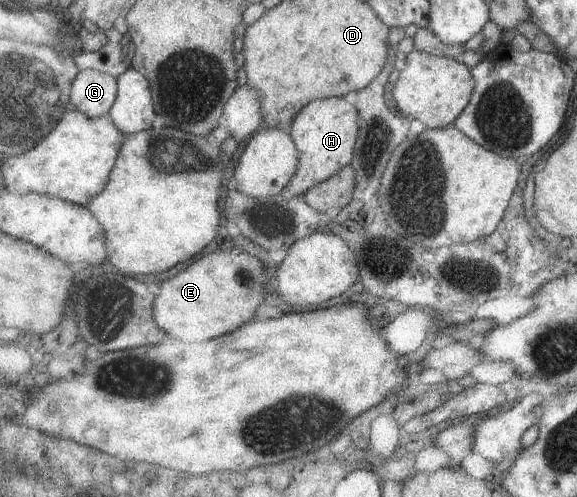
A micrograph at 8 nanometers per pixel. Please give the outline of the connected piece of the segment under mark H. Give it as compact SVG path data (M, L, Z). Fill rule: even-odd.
M338 97L312 101L294 119L291 135L300 151L300 166L292 182L282 191L287 199L303 196L312 187L337 175L356 157L360 134L360 111L352 98Z

